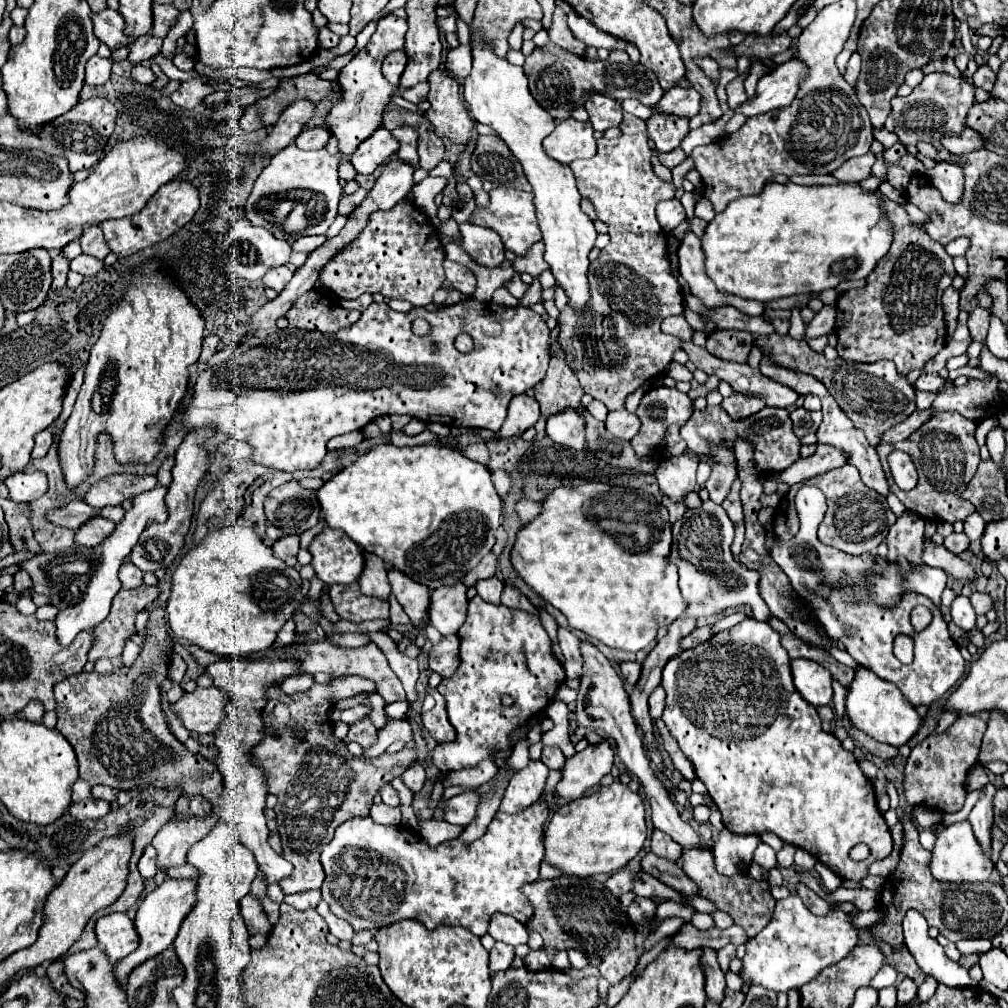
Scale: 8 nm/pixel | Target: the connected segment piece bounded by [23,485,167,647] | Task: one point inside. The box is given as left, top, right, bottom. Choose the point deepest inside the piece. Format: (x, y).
(81, 583)

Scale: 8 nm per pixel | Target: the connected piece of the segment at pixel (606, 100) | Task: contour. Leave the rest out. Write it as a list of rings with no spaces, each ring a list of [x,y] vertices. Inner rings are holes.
[[[591,93],[585,101],[585,109],[595,131],[607,131],[609,127],[617,127],[623,119],[621,105],[603,93]]]

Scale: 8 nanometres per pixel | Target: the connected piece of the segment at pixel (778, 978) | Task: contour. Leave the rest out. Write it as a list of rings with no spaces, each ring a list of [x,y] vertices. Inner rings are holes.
[[[789,895],[777,901],[773,919],[769,925],[747,943],[747,955],[743,957],[743,981],[747,985],[763,985],[773,991],[801,989],[809,979],[815,979],[825,967],[831,967],[845,959],[857,945],[857,927],[849,915],[837,905],[831,905],[827,915],[813,915],[799,895]]]

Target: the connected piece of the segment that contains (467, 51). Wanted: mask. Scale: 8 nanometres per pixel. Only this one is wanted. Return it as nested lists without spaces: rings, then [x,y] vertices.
[[[459,45],[451,49],[447,53],[445,69],[457,79],[465,79],[471,71],[471,45]]]

